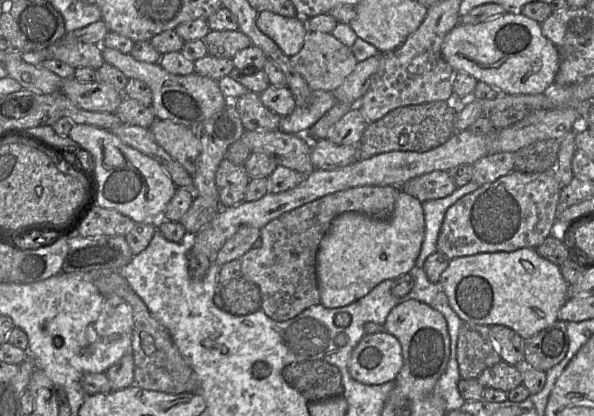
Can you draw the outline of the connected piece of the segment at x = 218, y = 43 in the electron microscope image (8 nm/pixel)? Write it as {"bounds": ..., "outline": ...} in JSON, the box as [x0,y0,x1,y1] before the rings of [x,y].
{"bounds":[203,30,252,59],"outline":[[[210,30],[203,39],[208,55],[217,58],[232,59],[235,54],[252,45],[250,38],[242,31],[214,31]]]}

